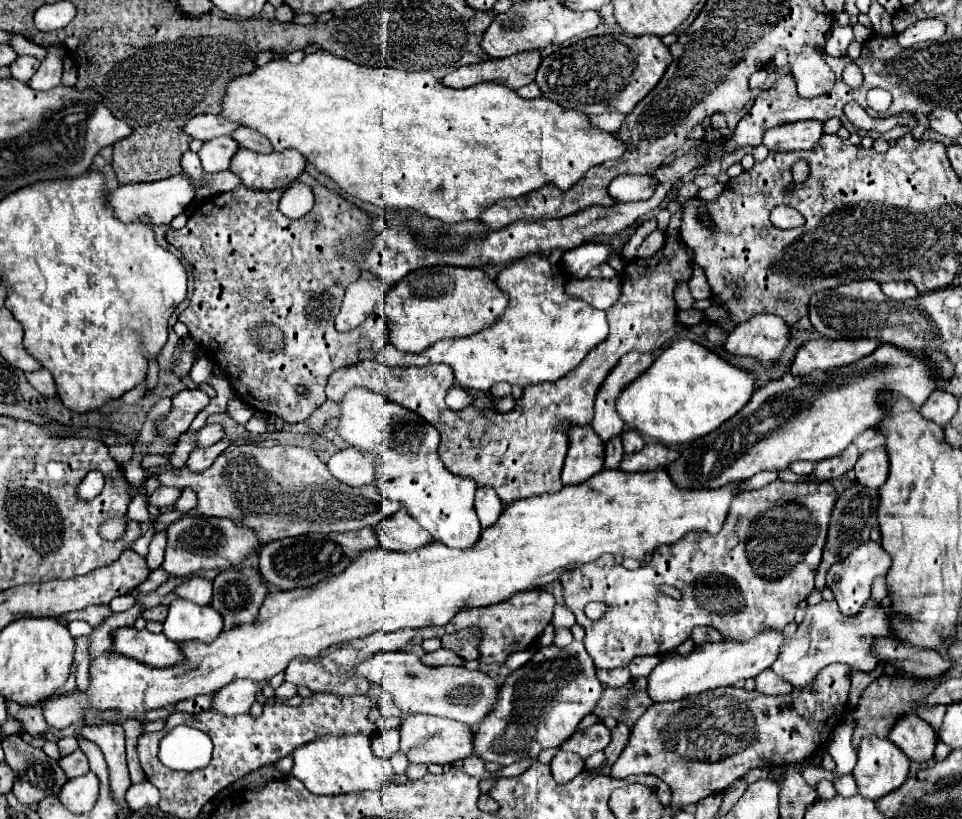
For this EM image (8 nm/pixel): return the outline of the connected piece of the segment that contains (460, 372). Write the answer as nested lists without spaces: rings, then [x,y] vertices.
[[[528,255],[512,265],[506,265],[496,283],[510,295],[504,315],[490,327],[462,339],[446,339],[430,345],[422,353],[398,351],[386,343],[376,361],[388,367],[446,363],[452,367],[460,387],[470,391],[488,391],[492,385],[506,381],[510,385],[528,387],[544,381],[556,381],[576,369],[584,357],[608,337],[606,313],[594,309],[586,301],[568,297],[566,285],[560,283],[560,269],[544,255]]]

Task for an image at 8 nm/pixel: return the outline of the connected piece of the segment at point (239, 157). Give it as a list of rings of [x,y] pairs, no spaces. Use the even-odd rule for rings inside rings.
[[[238,149],[232,157],[230,169],[234,169],[234,175],[244,187],[272,191],[290,185],[304,171],[304,165],[306,159],[298,151],[260,155],[248,149]]]

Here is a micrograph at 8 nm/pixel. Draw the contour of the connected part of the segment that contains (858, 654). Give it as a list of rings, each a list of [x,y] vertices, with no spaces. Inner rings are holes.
[[[872,599],[864,605],[864,609],[856,617],[846,617],[838,611],[836,601],[820,601],[816,605],[806,607],[804,621],[798,625],[796,635],[784,639],[780,645],[780,657],[776,659],[776,673],[790,681],[794,687],[808,687],[814,675],[830,663],[846,663],[852,669],[874,671],[876,655],[872,651],[872,641],[876,637],[890,637],[892,627],[888,621],[888,611],[878,607]]]

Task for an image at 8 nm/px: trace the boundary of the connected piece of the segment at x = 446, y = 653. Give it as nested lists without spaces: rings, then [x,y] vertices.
[[[438,649],[434,653],[426,653],[422,657],[424,665],[432,665],[432,667],[440,667],[440,665],[462,665],[464,659],[460,659],[458,655],[454,655],[450,649]]]

